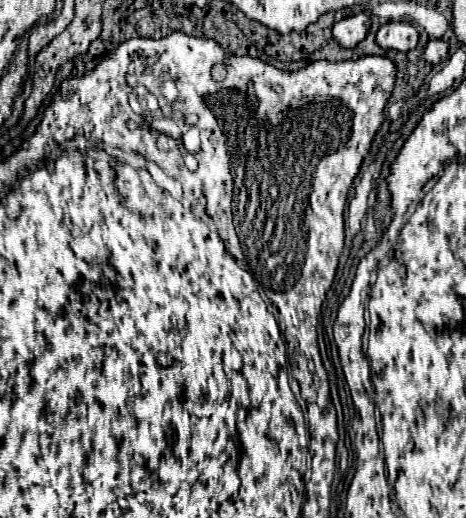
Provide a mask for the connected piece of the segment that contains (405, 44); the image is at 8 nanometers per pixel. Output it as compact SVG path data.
M390 21L390 23L384 23L380 25L378 33L376 33L376 43L382 47L382 49L396 49L396 51L410 51L416 47L418 43L418 31L410 25L410 23L404 23L404 21Z

